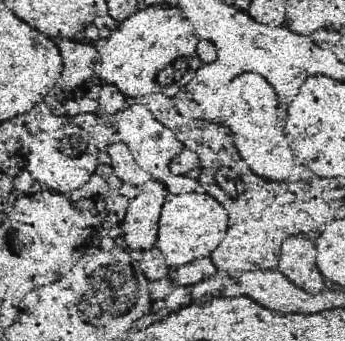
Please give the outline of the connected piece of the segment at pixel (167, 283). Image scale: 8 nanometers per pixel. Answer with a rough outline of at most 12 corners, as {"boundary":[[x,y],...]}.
{"boundary":[[162,277],[148,285],[150,301],[166,299],[174,289],[172,279]]}

